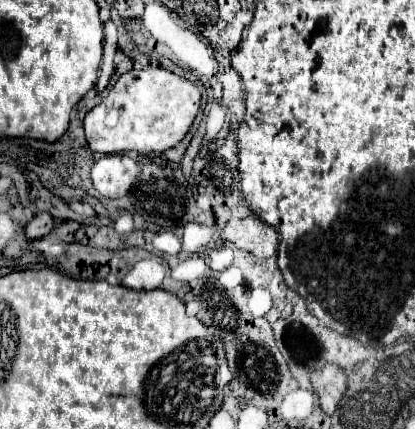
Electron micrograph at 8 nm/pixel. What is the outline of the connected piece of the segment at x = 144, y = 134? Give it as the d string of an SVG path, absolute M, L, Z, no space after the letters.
M161 67L131 69L123 73L101 105L85 115L85 135L97 153L149 153L175 147L189 131L201 103L195 83Z

